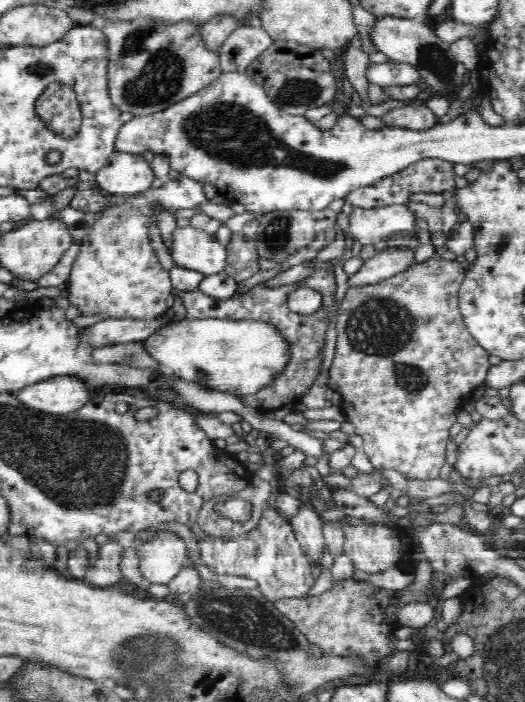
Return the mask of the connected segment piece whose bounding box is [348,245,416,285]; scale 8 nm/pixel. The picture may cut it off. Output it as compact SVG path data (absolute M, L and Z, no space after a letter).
M387 246L381 252L365 260L364 266L356 276L348 278L348 285L380 282L382 279L394 276L408 270L416 262L416 251L410 246Z

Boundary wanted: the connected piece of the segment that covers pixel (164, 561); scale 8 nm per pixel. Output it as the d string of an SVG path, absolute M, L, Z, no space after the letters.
M157 530L137 548L140 572L153 583L166 584L187 557L187 546L176 530Z

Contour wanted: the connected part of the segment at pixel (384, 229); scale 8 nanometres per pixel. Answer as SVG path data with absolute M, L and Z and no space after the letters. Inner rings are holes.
M412 202L386 204L386 206L362 208L355 207L350 214L349 230L353 238L362 244L374 244L380 240L386 240L396 232L406 232L410 237L415 237L419 242L427 243L436 239L429 229L418 226L418 211L411 207Z

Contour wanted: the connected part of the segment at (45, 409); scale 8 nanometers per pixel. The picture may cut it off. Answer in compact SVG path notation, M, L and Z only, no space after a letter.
M70 377L50 378L13 394L22 405L50 415L71 414L91 402L89 389Z

